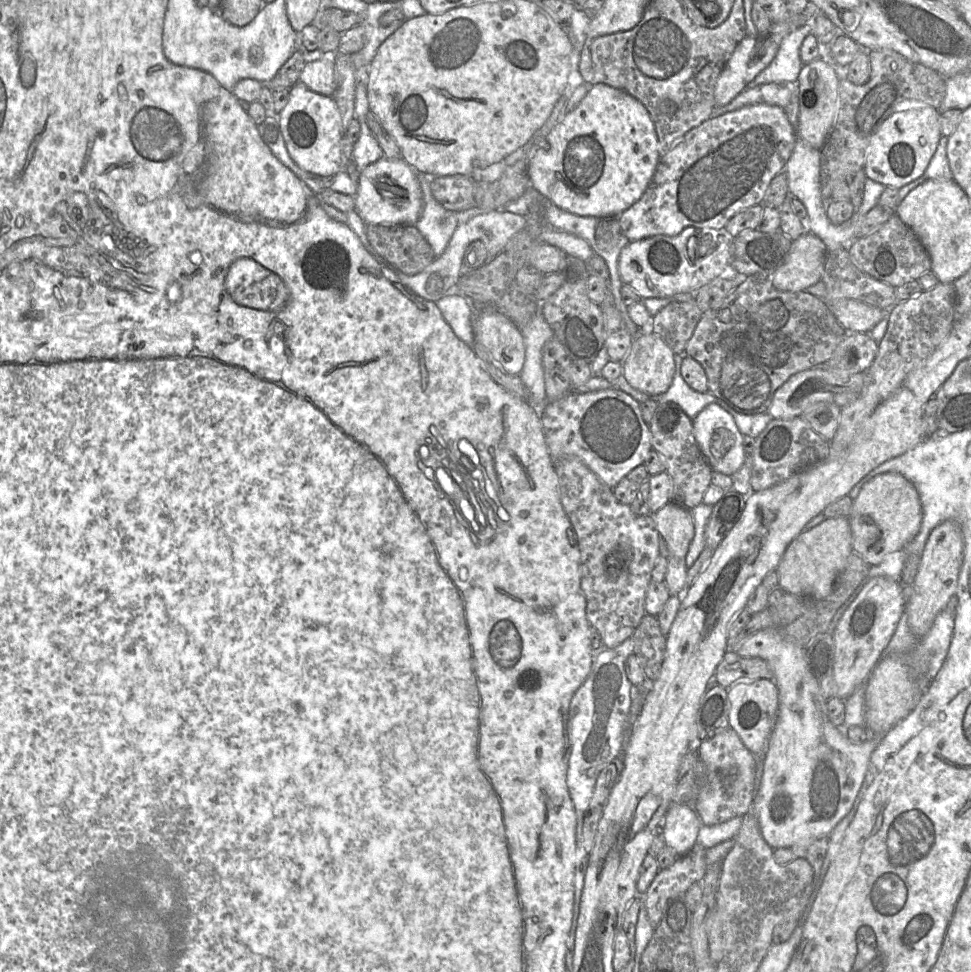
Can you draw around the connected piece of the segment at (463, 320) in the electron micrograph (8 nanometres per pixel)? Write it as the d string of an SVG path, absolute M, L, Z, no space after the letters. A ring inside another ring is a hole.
M451 294L437 300L435 304L455 335L465 344L473 347L472 319L474 309L469 300L461 294Z

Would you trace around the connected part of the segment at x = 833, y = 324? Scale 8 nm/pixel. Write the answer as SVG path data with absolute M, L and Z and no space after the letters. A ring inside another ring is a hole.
M752 275L748 276L741 285L732 291L718 308L701 313L693 335L685 346L684 354L695 359L703 367L708 381L708 392L741 414L765 414L768 412L777 389L797 373L826 363L832 357L832 354L846 333L847 330L836 320L829 309L829 305L823 300L805 291L780 291L773 286L771 279Z

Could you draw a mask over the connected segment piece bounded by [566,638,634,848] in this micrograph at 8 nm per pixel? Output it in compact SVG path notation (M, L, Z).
M632 638L615 648L594 649L591 671L574 693L569 707L567 730L569 756L566 782L575 811L575 848L577 845L577 819L583 819L592 797L600 771L623 753L625 722L631 706L632 684L628 680L625 664L634 652Z

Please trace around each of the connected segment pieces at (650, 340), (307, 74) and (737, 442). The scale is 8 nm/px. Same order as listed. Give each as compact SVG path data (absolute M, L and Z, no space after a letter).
M640 331L621 362L622 378L643 393L662 394L670 387L676 371L674 357L675 353L660 336Z
M326 52L320 60L307 62L300 76L300 82L316 93L332 96L337 88L336 53Z
M713 403L706 406L693 419L694 436L702 454L713 471L731 476L745 462L743 435L739 431L733 416L720 405Z

